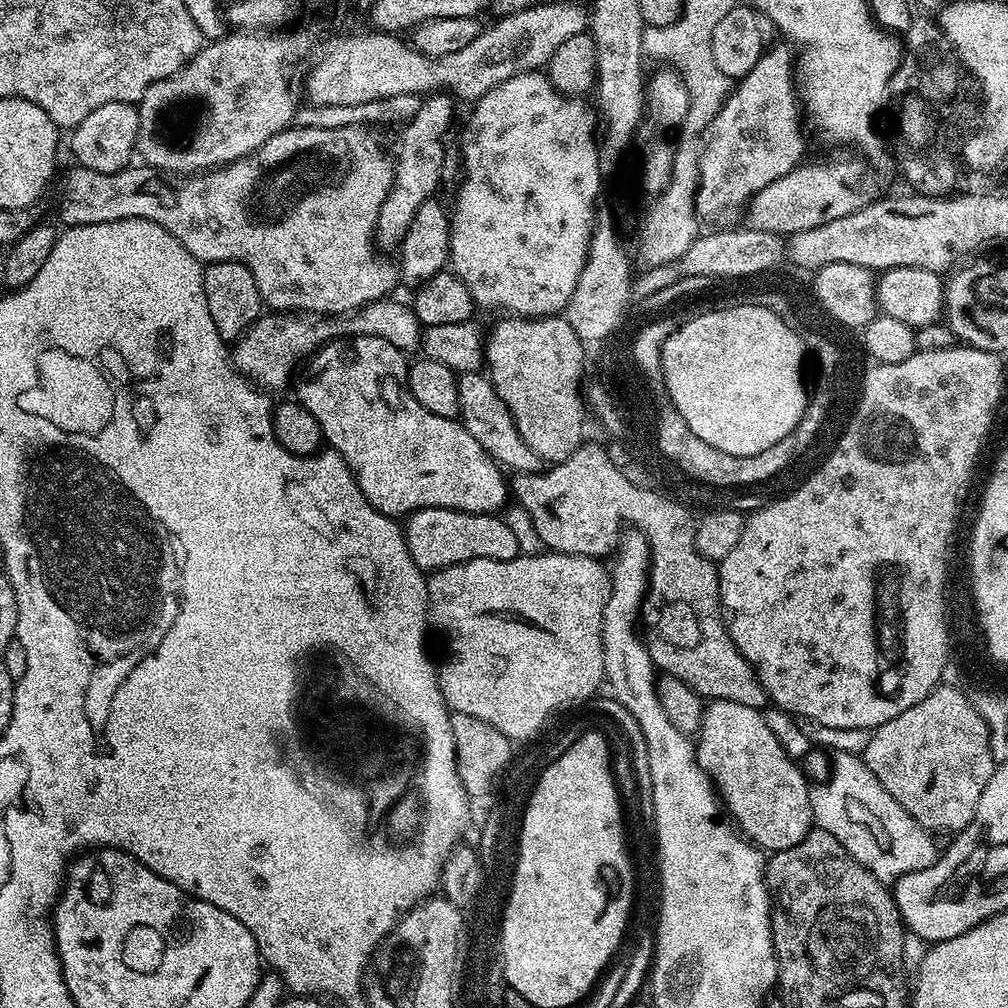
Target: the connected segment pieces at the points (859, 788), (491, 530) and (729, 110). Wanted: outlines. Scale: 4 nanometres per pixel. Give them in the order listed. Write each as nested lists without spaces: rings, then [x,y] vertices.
[[[850,753],[839,754],[831,761],[830,775],[827,780],[817,783],[810,791],[810,806],[815,827],[826,830],[826,834],[834,834],[838,842],[861,864],[874,878],[878,878],[886,885],[895,885],[906,874],[926,870],[938,855],[938,849],[933,833],[923,828],[894,798],[890,798],[890,790],[874,778],[872,771],[859,755]]]
[[[420,508],[403,521],[404,541],[410,550],[410,558],[422,570],[452,568],[455,564],[464,564],[470,559],[510,560],[521,555],[513,531],[499,515],[486,512],[455,512],[449,508]]]
[[[784,44],[762,52],[754,68],[735,81],[725,104],[702,132],[696,214],[701,221],[709,220],[709,225],[719,225],[723,216],[741,211],[758,190],[790,174],[805,159],[805,125],[794,79],[794,52]]]

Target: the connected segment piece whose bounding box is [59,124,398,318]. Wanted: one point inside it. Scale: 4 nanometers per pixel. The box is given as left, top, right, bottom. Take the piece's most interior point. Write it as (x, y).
(300, 212)

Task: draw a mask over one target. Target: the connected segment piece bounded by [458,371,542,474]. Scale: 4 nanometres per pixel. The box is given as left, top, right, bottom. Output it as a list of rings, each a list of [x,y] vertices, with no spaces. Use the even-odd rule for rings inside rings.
[[[483,371],[462,372],[458,376],[458,398],[460,399],[460,415],[464,428],[474,434],[478,446],[486,450],[497,464],[505,469],[513,468],[513,473],[523,474],[526,472],[539,472],[542,461],[530,446],[518,434],[518,426],[510,414],[510,410],[498,398],[496,387],[491,379]],[[508,467],[508,468],[507,468]]]

